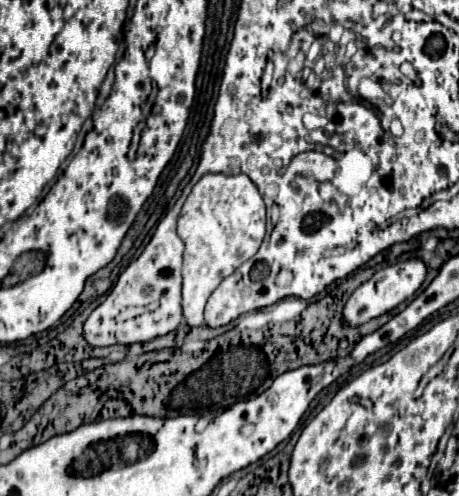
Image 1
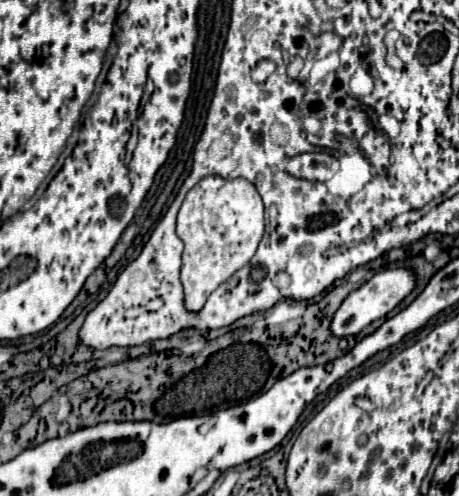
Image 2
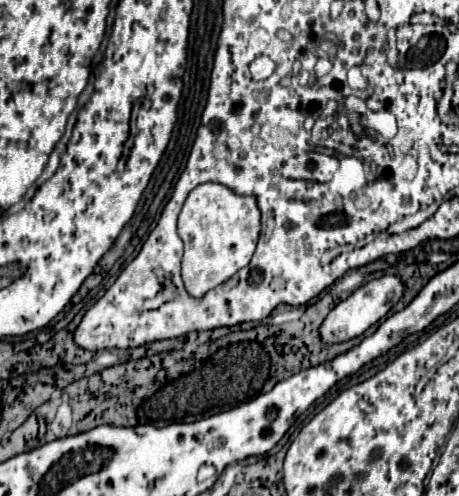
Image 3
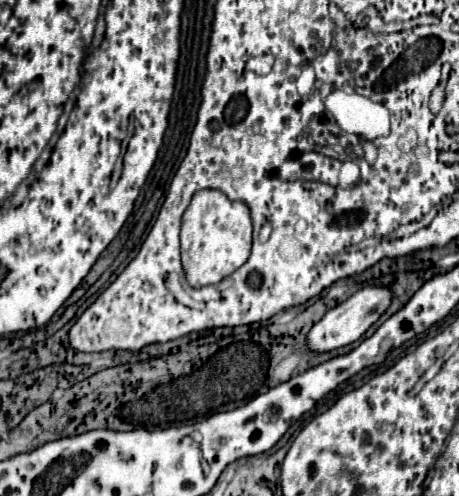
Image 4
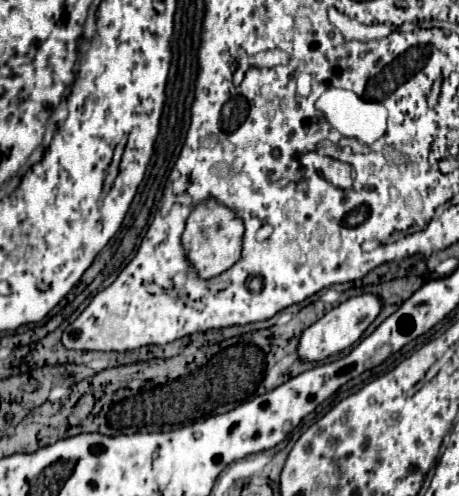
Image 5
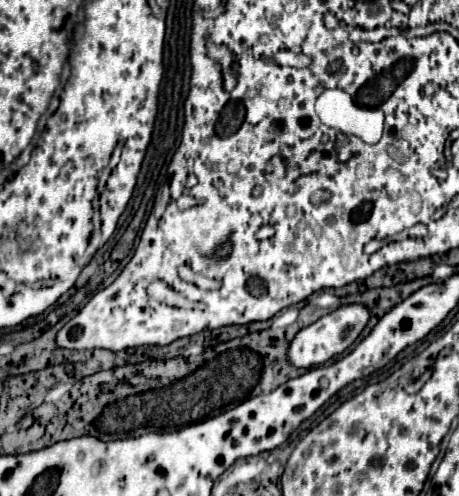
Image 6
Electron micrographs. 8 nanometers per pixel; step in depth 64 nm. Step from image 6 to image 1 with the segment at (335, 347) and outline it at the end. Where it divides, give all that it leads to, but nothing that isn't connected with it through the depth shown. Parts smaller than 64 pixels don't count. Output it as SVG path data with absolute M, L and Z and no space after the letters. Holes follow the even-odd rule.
M406 260L406 262L398 262L394 266L386 266L376 270L376 274L364 282L360 288L356 288L352 292L352 296L348 298L346 306L344 306L344 324L352 324L352 328L358 328L360 324L366 324L372 318L378 318L390 310L394 310L400 302L408 300L424 282L426 278L426 266L420 260Z

